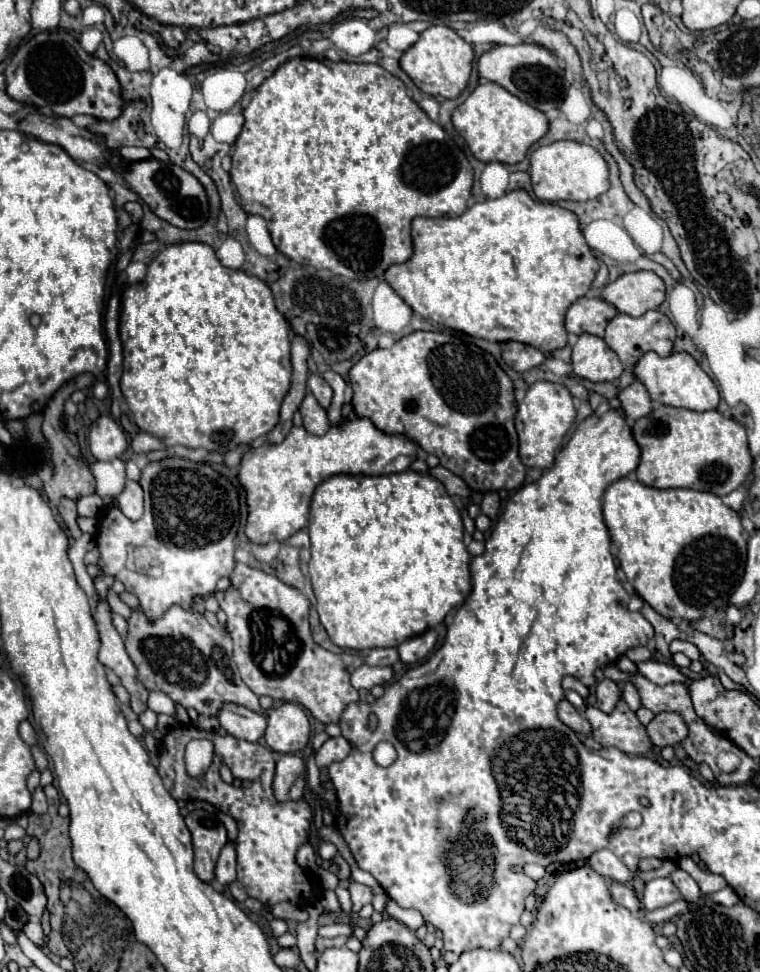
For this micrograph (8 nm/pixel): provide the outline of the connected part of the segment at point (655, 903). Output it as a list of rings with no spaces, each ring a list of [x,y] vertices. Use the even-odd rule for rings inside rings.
[[[652,879],[646,883],[642,903],[648,911],[656,907],[666,907],[680,899],[680,891],[676,891],[676,885],[670,879]]]

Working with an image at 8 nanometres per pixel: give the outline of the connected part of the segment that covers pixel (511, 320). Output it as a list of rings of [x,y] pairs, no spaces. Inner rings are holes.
[[[524,189],[510,191],[510,193],[506,193],[506,195],[498,197],[498,199],[486,199],[482,203],[476,203],[476,205],[468,207],[458,217],[436,217],[436,219],[416,217],[412,221],[412,239],[414,239],[414,255],[406,263],[392,265],[386,271],[384,277],[390,283],[390,287],[414,309],[414,313],[418,313],[424,319],[430,317],[430,319],[434,319],[440,325],[446,325],[450,329],[462,331],[462,333],[478,337],[478,339],[518,341],[518,343],[524,343],[524,345],[532,345],[532,347],[536,347],[540,351],[546,349],[546,353],[552,353],[552,351],[562,349],[566,345],[568,333],[564,329],[564,315],[566,315],[568,307],[576,299],[584,297],[590,291],[590,285],[592,285],[592,281],[596,277],[596,271],[598,271],[598,259],[592,255],[592,249],[588,247],[588,243],[586,243],[586,239],[584,239],[584,235],[580,231],[580,223],[578,223],[576,213],[572,213],[568,209],[562,209],[560,205],[554,203],[536,201]]]

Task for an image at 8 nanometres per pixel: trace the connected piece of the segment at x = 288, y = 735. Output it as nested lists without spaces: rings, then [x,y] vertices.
[[[282,703],[268,711],[264,735],[266,745],[276,753],[302,751],[310,741],[311,726],[304,709],[296,703]]]

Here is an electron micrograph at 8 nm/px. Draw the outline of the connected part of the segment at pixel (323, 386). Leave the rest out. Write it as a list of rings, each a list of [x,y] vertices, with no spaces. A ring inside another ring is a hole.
[[[318,373],[308,377],[308,387],[310,387],[310,391],[314,393],[314,397],[318,399],[318,403],[322,407],[330,405],[330,401],[332,401],[332,387]]]

